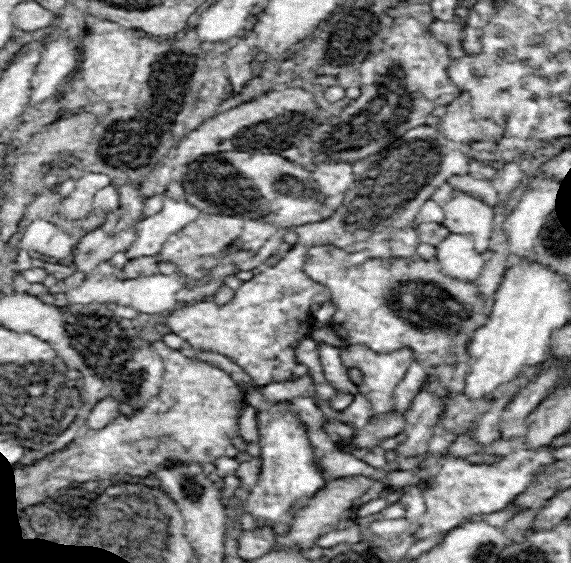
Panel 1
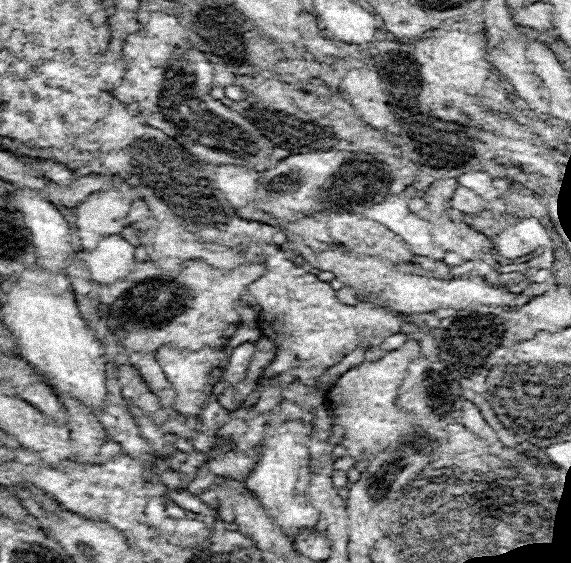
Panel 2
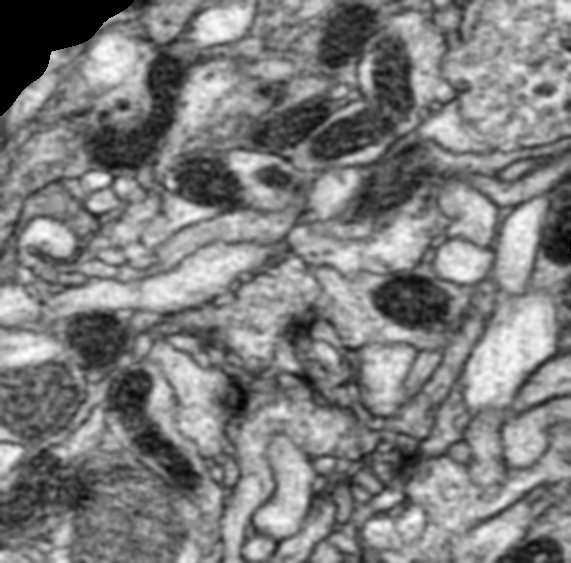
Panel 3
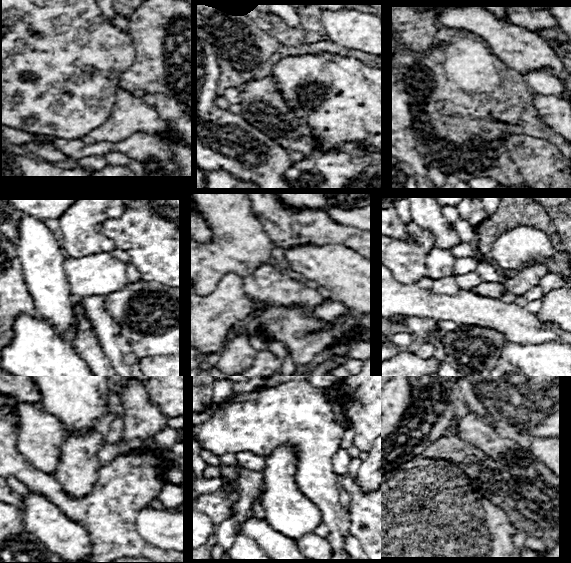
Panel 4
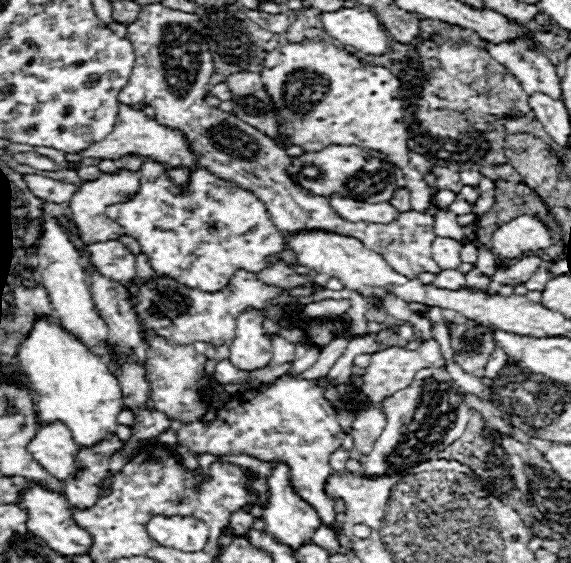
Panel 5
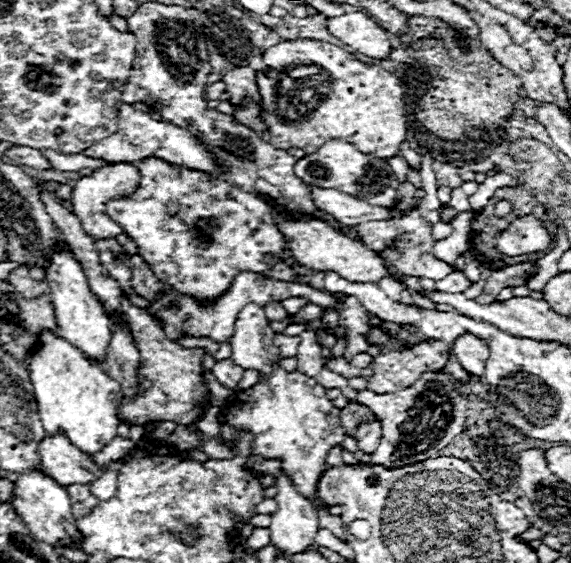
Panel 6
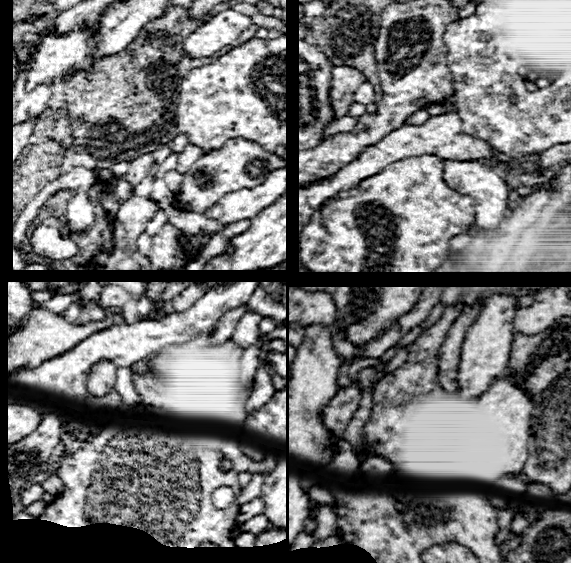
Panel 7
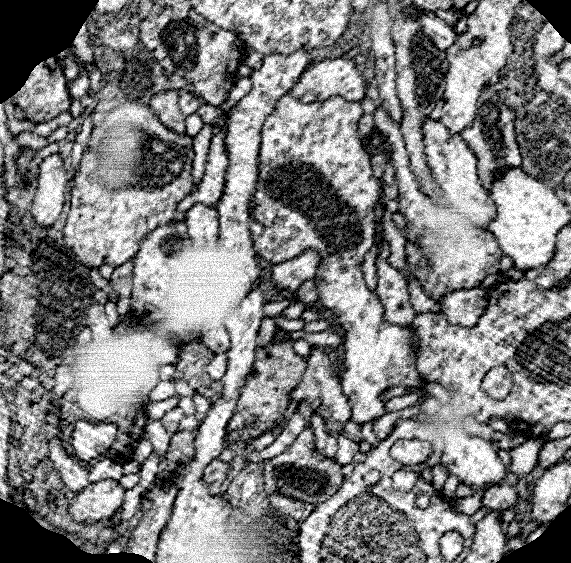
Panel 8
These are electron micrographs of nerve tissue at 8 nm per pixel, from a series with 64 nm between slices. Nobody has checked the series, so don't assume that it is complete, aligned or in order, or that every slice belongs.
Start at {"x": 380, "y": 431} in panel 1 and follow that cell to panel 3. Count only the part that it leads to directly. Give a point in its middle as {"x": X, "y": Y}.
{"x": 414, "y": 419}

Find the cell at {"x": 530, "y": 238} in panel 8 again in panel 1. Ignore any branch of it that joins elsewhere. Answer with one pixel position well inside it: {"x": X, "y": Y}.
{"x": 531, "y": 301}

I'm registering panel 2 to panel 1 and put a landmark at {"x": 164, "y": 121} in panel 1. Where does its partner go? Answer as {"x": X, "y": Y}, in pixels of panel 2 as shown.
{"x": 406, "y": 121}

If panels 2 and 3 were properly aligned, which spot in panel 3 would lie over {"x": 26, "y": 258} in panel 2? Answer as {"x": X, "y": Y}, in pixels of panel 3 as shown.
{"x": 544, "y": 258}

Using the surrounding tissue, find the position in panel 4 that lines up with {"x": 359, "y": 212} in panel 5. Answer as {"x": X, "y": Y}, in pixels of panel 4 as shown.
{"x": 348, "y": 218}

